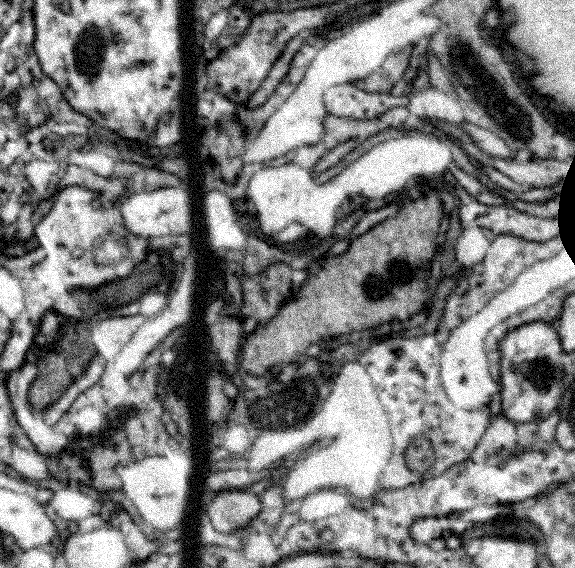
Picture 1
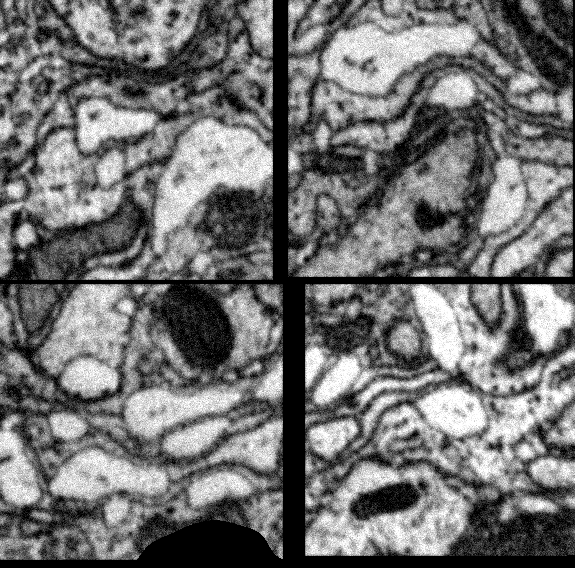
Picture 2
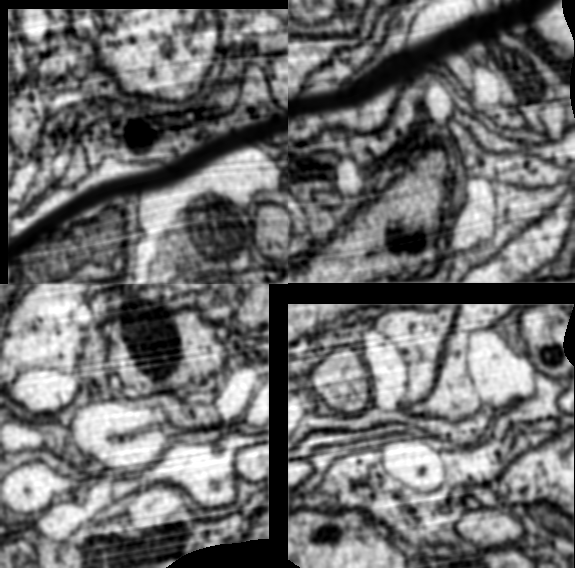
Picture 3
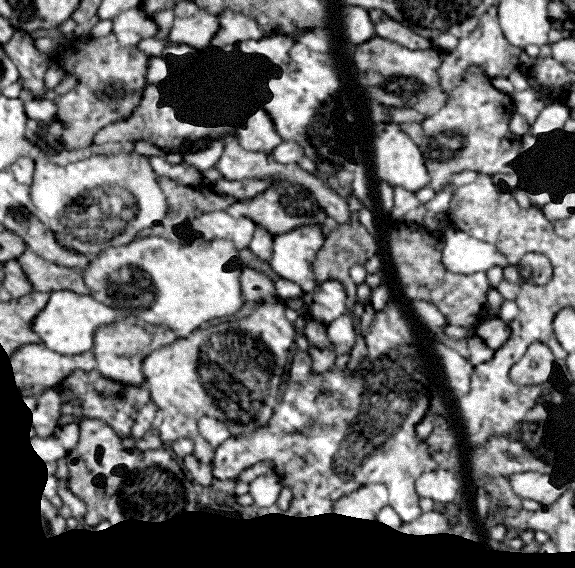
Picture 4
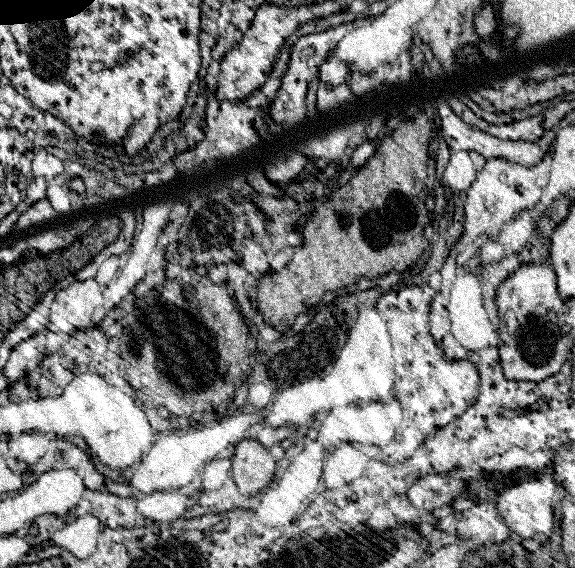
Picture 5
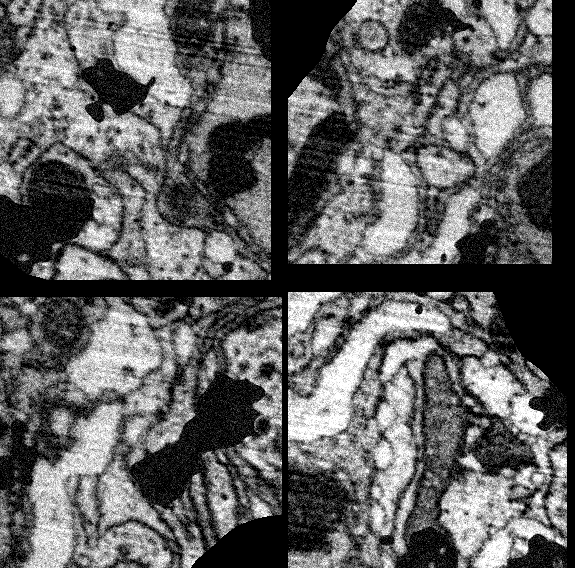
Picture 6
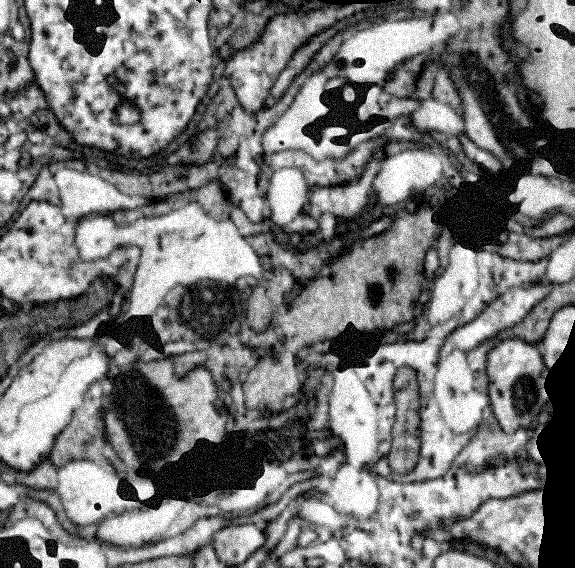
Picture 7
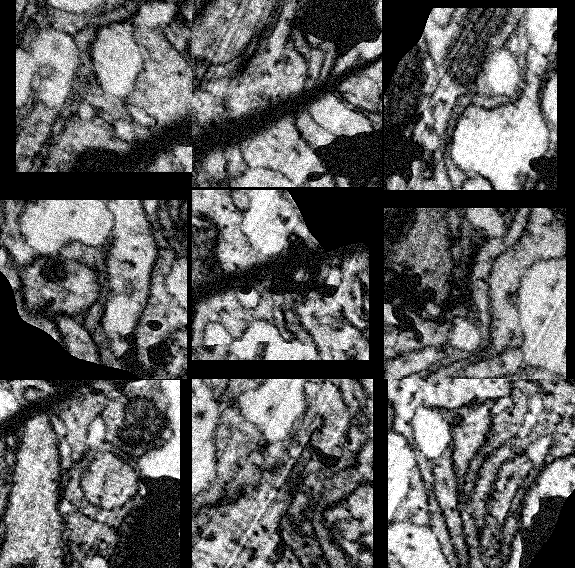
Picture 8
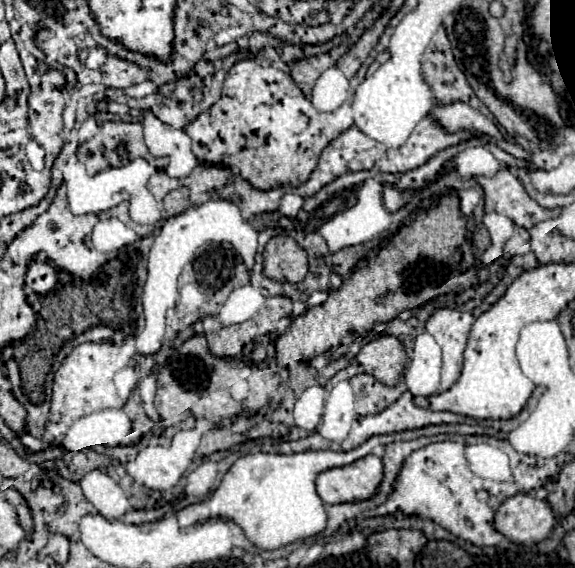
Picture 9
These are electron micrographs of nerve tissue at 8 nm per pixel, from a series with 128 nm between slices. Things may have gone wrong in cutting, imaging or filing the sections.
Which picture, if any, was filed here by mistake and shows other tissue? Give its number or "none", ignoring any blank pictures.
4

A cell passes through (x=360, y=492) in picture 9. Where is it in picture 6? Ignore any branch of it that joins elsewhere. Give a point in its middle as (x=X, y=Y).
(x=439, y=168)

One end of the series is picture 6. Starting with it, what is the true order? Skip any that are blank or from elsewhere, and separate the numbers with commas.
6, 5, 1, 7, 2, 3, 8, 9

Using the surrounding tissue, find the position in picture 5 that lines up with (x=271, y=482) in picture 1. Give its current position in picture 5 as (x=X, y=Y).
(x=296, y=449)

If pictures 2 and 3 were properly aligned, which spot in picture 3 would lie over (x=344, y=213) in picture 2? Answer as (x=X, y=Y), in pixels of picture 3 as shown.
(x=317, y=225)

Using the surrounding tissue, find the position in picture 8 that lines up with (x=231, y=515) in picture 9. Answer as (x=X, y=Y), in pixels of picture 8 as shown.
(x=507, y=95)

